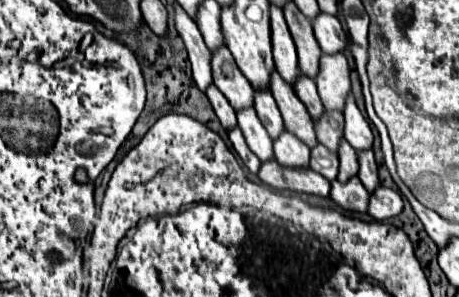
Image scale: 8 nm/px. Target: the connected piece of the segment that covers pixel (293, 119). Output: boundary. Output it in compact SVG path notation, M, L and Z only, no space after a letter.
M274 73L274 81L270 81L270 85L272 85L270 89L272 89L272 95L276 99L276 105L278 105L280 113L282 113L286 131L292 133L292 135L296 135L298 139L302 137L302 141L308 147L318 145L312 117L308 115L306 107L296 97L296 93L290 89L290 85L286 81L282 81L282 77L278 73Z

